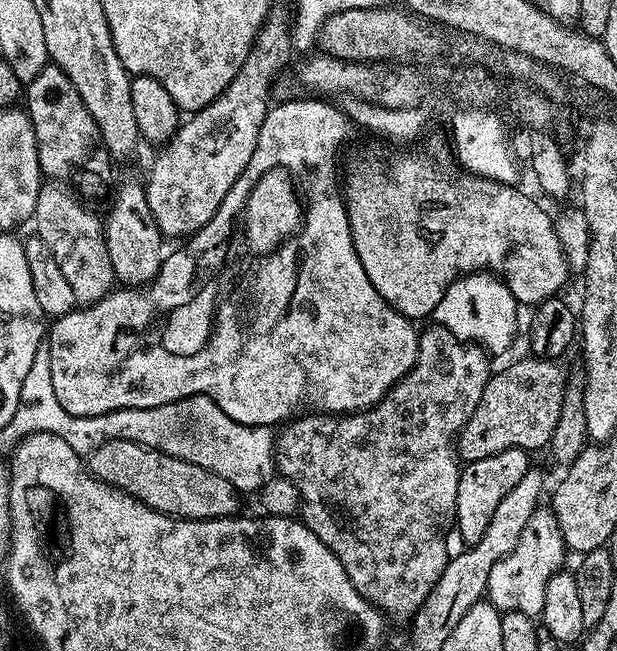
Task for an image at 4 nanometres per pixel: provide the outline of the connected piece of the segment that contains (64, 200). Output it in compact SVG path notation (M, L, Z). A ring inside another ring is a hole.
M44 182L40 185L34 215L35 235L50 246L54 262L62 266L62 275L74 290L77 305L97 304L114 288L112 263L104 241L104 225L101 217L96 217L65 185Z

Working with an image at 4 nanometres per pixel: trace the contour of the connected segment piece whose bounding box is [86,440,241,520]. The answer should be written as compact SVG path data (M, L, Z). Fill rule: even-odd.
M106 441L86 456L86 468L97 480L120 488L167 516L182 520L222 520L235 517L241 511L241 497L225 478L220 478L202 466L144 448L133 441Z

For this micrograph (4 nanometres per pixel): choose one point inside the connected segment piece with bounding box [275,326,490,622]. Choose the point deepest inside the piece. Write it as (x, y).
(379, 484)

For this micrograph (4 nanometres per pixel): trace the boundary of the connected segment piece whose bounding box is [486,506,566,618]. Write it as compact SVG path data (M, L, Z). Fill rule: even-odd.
M537 507L536 513L526 522L526 530L522 530L522 538L506 558L494 562L494 570L490 570L486 599L501 612L521 612L536 618L543 613L546 602L546 582L554 578L556 572L565 567L566 549L562 530L556 521L556 514L551 507Z

